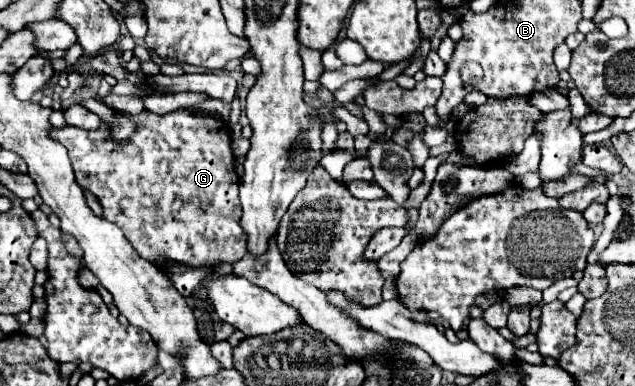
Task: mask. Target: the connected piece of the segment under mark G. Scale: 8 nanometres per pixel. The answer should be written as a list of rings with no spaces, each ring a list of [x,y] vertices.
[[[189,106],[177,108],[169,114],[153,114],[143,110],[137,116],[129,116],[139,128],[135,136],[129,136],[125,142],[111,140],[111,124],[101,120],[97,130],[81,130],[75,126],[51,128],[51,138],[59,140],[69,152],[75,180],[81,188],[91,190],[99,204],[103,206],[103,218],[117,224],[131,246],[141,258],[163,266],[167,260],[185,266],[217,266],[221,262],[237,262],[245,256],[245,232],[239,224],[239,184],[233,178],[239,178],[233,166],[231,152],[231,134],[225,120],[199,116],[191,112]]]

